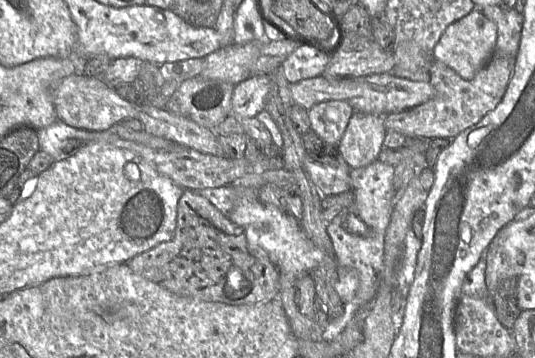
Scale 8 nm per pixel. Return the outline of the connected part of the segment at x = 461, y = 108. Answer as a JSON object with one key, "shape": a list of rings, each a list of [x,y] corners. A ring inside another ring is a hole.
{"shape":[[[495,54],[472,79],[466,80],[443,62],[433,59],[430,83],[435,91],[434,96],[418,106],[384,116],[386,132],[399,132],[406,139],[453,139],[497,107],[506,92],[514,66],[515,58]]]}

